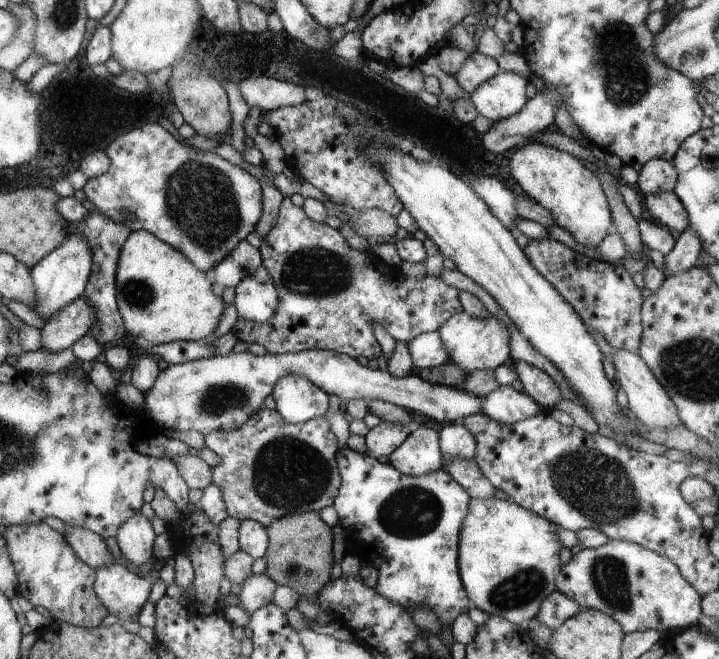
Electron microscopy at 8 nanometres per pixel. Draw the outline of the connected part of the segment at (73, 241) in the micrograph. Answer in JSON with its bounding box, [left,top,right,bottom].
[31,233,93,322]

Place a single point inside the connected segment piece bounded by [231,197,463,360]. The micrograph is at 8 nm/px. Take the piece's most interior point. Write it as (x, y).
(331, 296)

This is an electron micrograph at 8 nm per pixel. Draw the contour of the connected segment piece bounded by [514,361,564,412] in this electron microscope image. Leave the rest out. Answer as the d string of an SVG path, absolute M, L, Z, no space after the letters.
M514 361L523 390L528 393L544 411L551 411L563 398L558 383L543 370L522 361Z

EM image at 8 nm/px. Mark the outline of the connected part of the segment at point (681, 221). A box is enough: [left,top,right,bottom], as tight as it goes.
[641,192,687,235]

